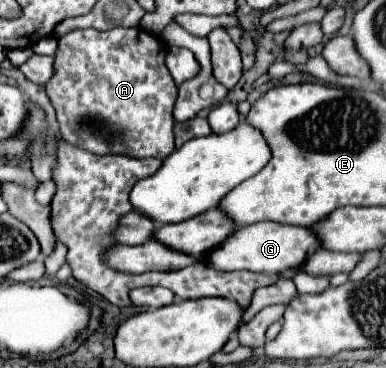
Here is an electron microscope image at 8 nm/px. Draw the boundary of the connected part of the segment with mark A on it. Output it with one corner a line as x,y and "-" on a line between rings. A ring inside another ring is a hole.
141,27
111,31
77,29
59,37
55,75
45,91
57,111
61,135
91,153
167,157
173,149
173,103
177,85
165,67
165,43
-
121,143
127,151
113,151

